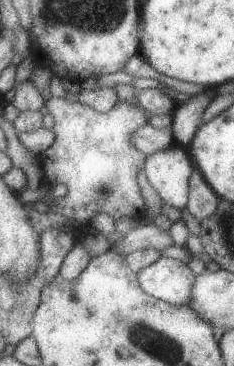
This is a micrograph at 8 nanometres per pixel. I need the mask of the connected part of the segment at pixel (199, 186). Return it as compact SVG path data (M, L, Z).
M194 169L188 178L188 201L186 209L190 215L200 221L202 217L210 217L216 209L218 196L212 191L212 188L206 183L201 173Z

